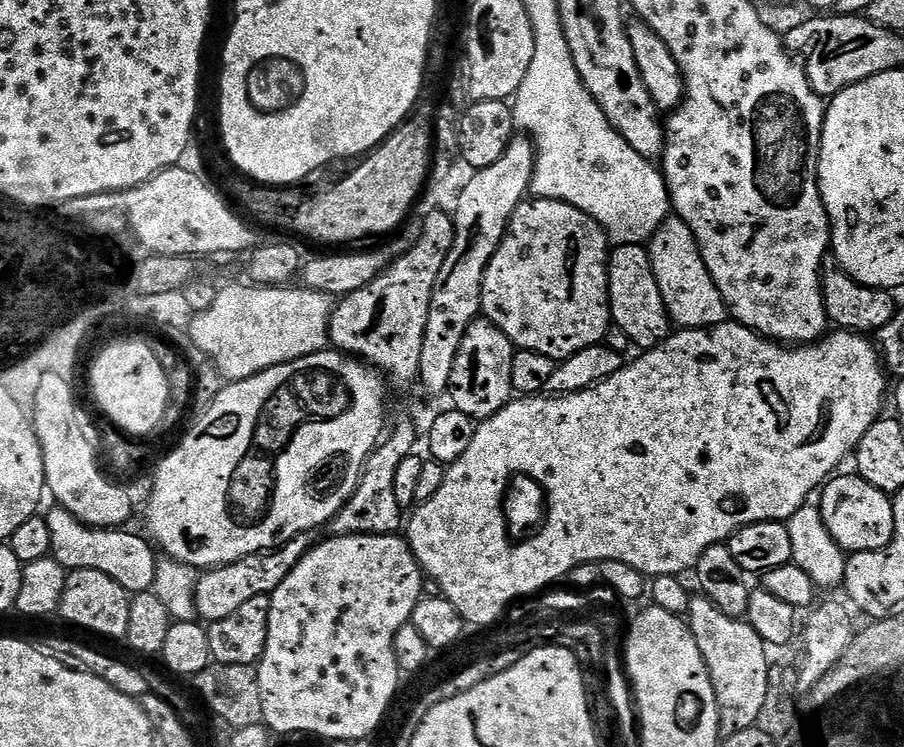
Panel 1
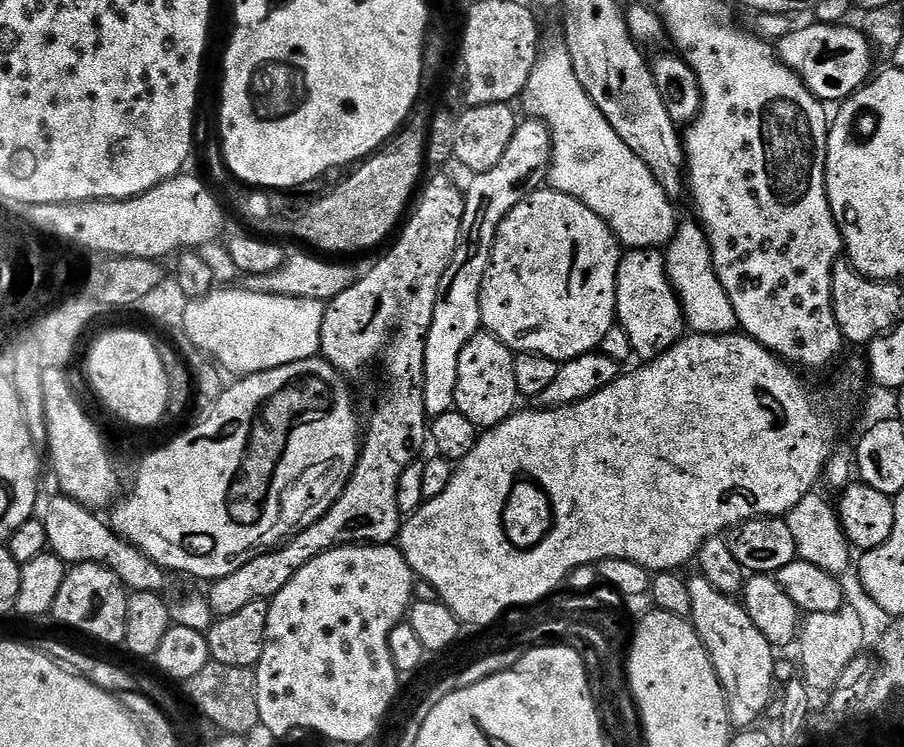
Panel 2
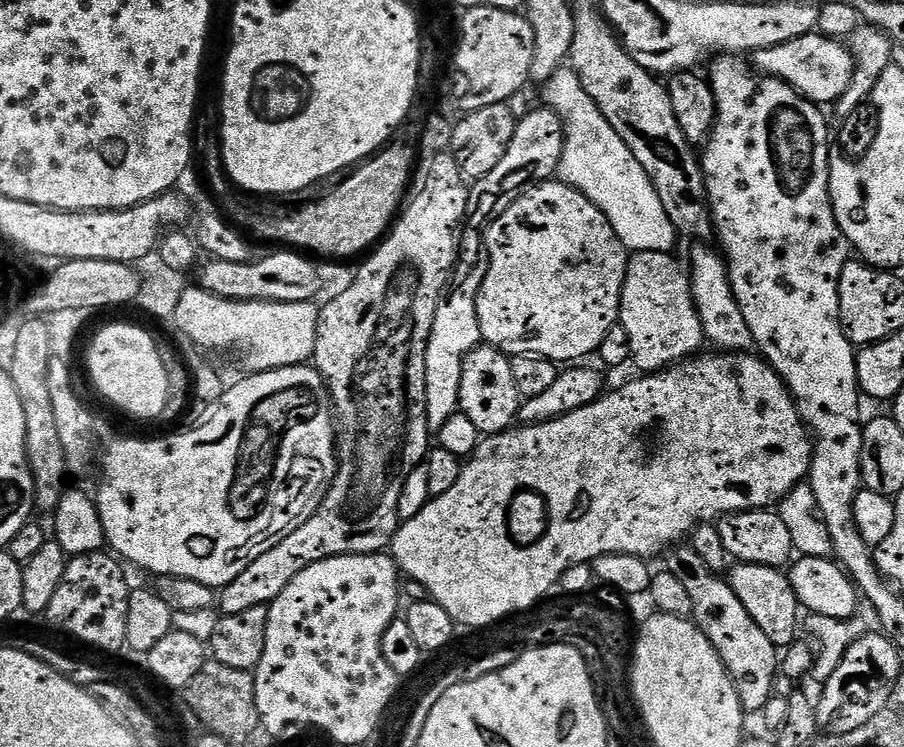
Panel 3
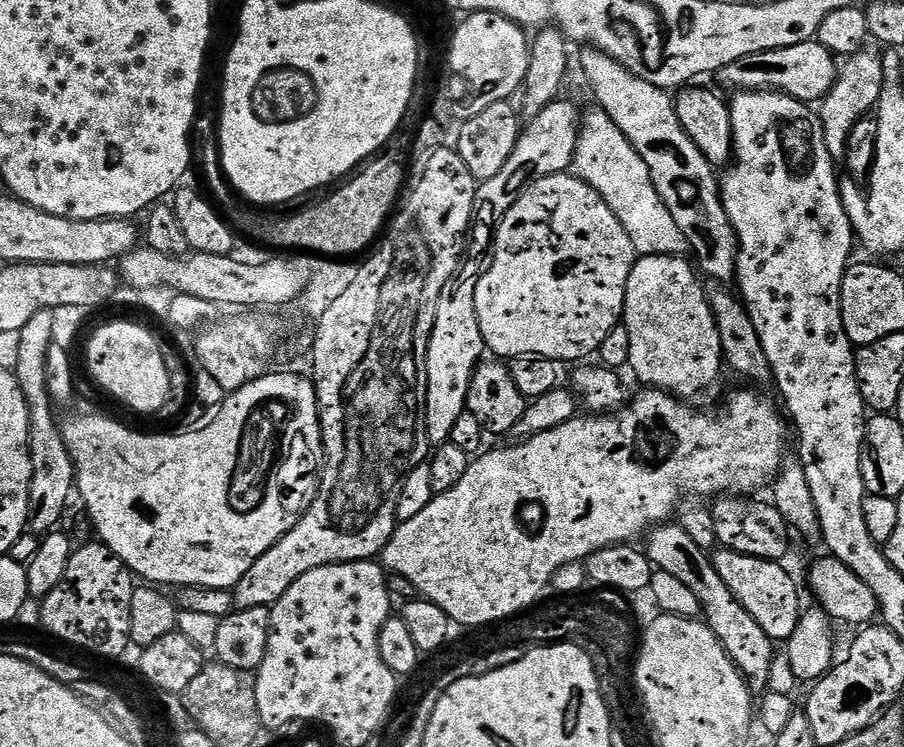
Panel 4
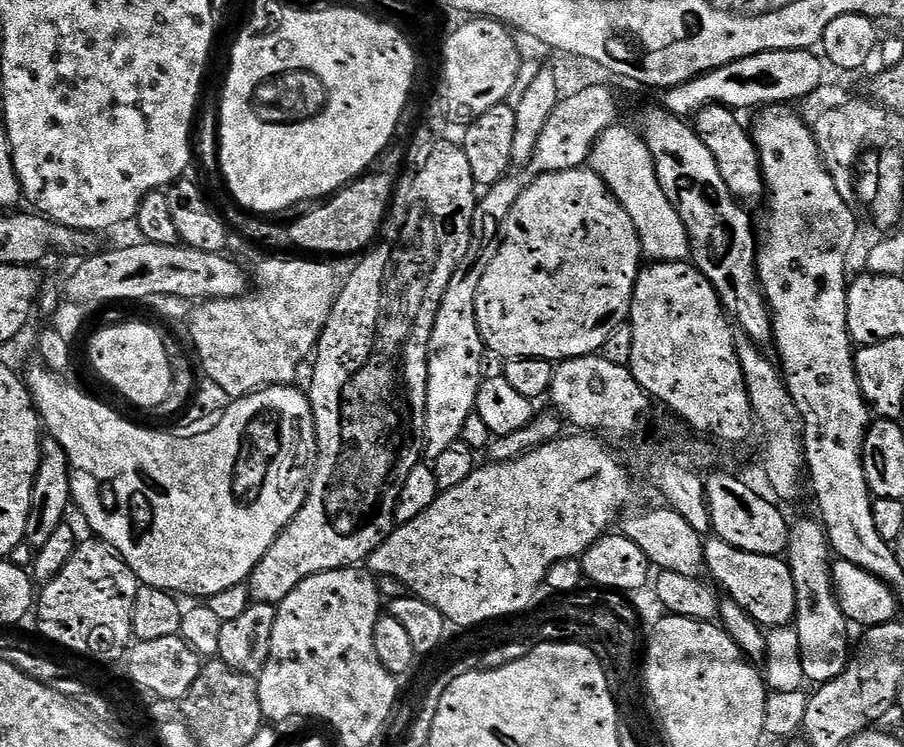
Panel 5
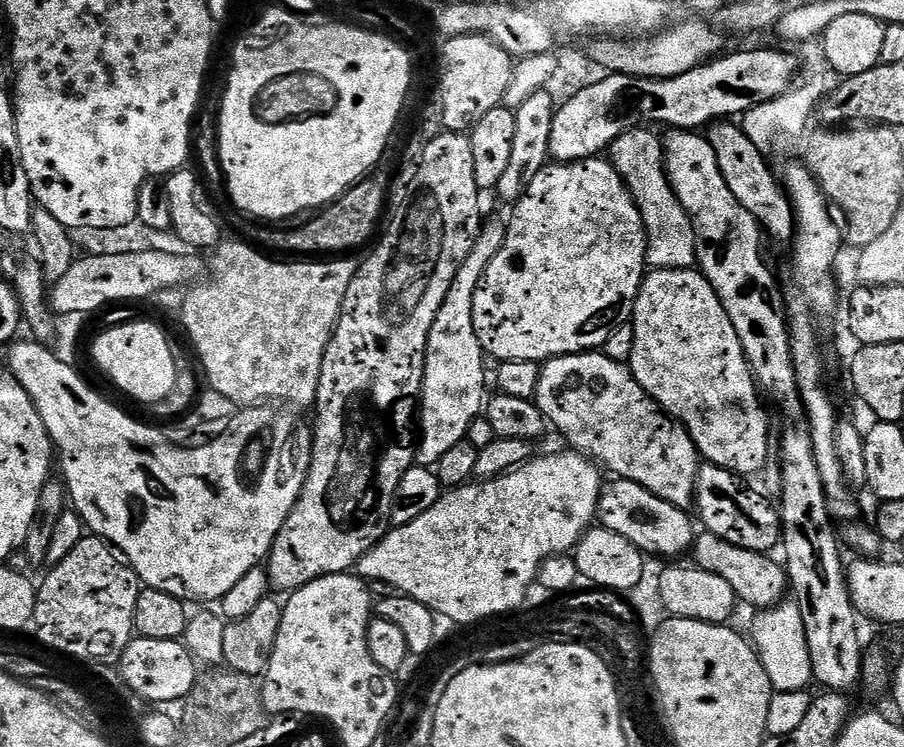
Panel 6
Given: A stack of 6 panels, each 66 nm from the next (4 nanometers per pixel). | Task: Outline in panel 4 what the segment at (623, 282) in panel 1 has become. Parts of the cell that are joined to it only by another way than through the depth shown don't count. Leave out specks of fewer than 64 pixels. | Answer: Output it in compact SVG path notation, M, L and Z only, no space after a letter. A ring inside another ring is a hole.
M640 256L636 259L626 282L622 323L626 334L630 334L628 368L644 383L641 385L670 392L685 402L692 402L695 396L710 391L719 382L720 371L725 371L726 361L708 292L700 285L697 269L693 265L692 269L686 261L684 256Z

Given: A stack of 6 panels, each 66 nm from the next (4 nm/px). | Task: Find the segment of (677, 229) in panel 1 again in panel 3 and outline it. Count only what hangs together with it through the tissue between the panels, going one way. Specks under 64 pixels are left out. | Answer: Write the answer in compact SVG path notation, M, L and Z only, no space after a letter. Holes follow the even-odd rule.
M696 246L692 252L692 268L690 264L692 293L696 299L696 309L702 318L704 335L711 343L712 340L716 343L717 349L748 352L753 347L750 326L746 326L746 317L742 315L742 306L738 306L738 298L734 298L734 290L728 277L728 265L717 253L716 256L708 246Z

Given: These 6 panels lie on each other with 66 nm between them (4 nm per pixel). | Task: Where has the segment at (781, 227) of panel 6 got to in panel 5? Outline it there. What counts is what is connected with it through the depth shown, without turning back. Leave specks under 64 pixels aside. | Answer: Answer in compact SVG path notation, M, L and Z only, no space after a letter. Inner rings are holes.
M711 104L694 117L694 127L698 138L702 138L702 146L714 154L714 162L718 162L718 174L722 174L725 189L741 201L756 200L765 195L764 175L760 169L760 155L753 143L749 129L739 120L733 109L722 104Z

